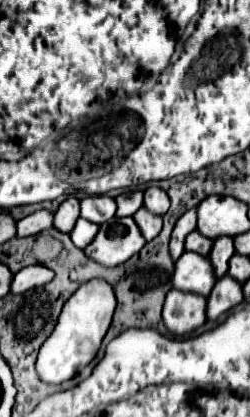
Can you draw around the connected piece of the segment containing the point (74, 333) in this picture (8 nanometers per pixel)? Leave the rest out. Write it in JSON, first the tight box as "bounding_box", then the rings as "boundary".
{"bounding_box":[35,280,115,386],"boundary":[[[89,280],[83,286],[79,286],[79,290],[73,292],[73,296],[65,302],[55,330],[39,350],[35,362],[39,380],[45,384],[59,386],[77,376],[87,364],[91,364],[101,348],[103,336],[107,334],[113,310],[115,310],[115,294],[105,280]]]}

